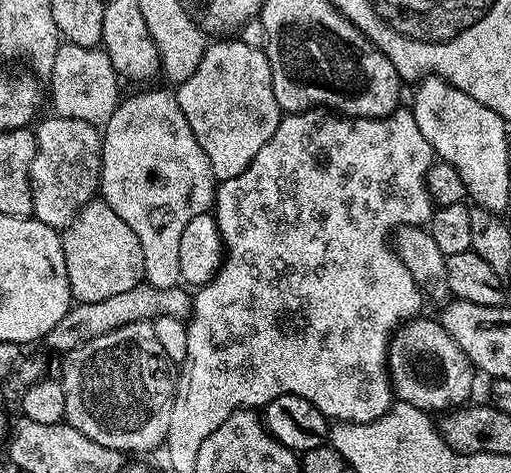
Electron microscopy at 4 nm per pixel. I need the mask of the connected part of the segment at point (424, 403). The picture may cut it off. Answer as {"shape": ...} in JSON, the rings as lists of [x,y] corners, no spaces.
{"shape":[[[419,315],[395,332],[388,350],[388,372],[394,396],[398,401],[427,411],[456,410],[471,399],[476,370],[468,355],[450,338],[441,320],[429,321]]]}

